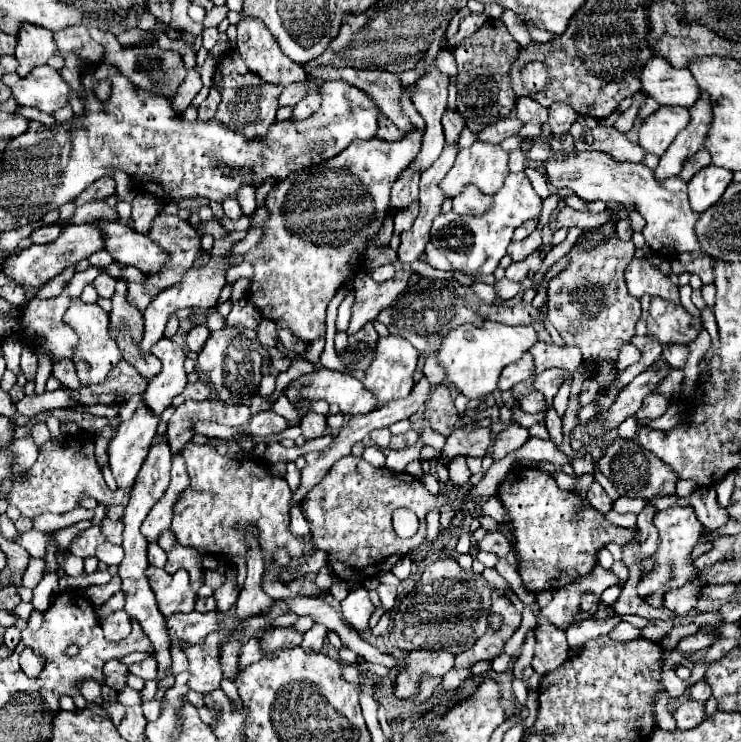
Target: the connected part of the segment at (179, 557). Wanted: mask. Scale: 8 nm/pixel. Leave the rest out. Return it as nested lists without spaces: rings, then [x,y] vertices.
[[[166,530],[160,540],[158,546],[166,552],[168,562],[166,562],[166,572],[174,574],[176,570],[184,568],[190,574],[190,582],[194,586],[194,594],[198,592],[198,588],[204,584],[204,568],[202,568],[202,554],[198,554],[194,548],[190,546],[182,546],[176,542],[174,534],[170,530]]]

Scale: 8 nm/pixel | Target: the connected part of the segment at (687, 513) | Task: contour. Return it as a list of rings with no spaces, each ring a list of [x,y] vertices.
[[[676,506],[676,508],[656,512],[654,514],[654,526],[658,526],[660,536],[662,536],[662,542],[660,542],[658,552],[656,552],[656,562],[674,566],[674,578],[666,584],[666,588],[684,586],[692,576],[696,576],[696,570],[692,566],[692,560],[690,560],[690,552],[692,552],[692,548],[698,544],[698,540],[702,536],[702,524],[698,522],[692,506],[686,506],[686,508]]]

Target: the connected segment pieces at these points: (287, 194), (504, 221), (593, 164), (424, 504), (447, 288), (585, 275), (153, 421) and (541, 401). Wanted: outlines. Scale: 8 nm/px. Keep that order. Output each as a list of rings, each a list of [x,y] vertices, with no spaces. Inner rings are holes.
[[[412,130],[408,134],[404,134],[404,138],[400,138],[398,142],[386,142],[386,140],[380,140],[380,138],[370,138],[370,140],[362,140],[362,142],[352,142],[344,152],[340,152],[338,156],[318,164],[318,166],[310,166],[310,168],[304,168],[296,174],[290,174],[286,180],[280,180],[274,184],[272,192],[268,194],[266,198],[266,208],[270,210],[270,218],[264,222],[264,236],[260,240],[260,244],[256,248],[252,248],[248,254],[246,254],[246,260],[254,266],[254,278],[250,282],[250,300],[256,304],[256,308],[262,312],[264,318],[270,318],[274,322],[286,322],[288,328],[292,330],[294,336],[298,336],[302,342],[310,344],[312,340],[316,338],[322,338],[326,334],[326,324],[324,324],[324,318],[326,318],[326,308],[328,308],[328,302],[334,298],[336,290],[340,286],[344,286],[344,282],[348,278],[352,278],[356,274],[356,264],[358,264],[358,258],[360,258],[360,250],[364,250],[370,242],[370,238],[374,238],[386,218],[384,214],[384,208],[388,206],[390,202],[390,190],[392,190],[392,184],[396,182],[396,178],[400,176],[400,172],[404,168],[408,168],[408,164],[416,158],[416,154],[420,152],[420,144],[422,144],[422,130]]]
[[[524,172],[508,174],[504,186],[492,198],[494,198],[492,208],[480,218],[456,216],[454,212],[450,212],[440,214],[432,224],[430,230],[432,244],[456,266],[456,270],[464,274],[492,274],[498,268],[502,256],[506,254],[508,244],[512,242],[512,232],[522,222],[536,218],[542,210],[542,198],[534,192]]]
[[[554,152],[548,160],[540,162],[540,166],[544,168],[544,174],[554,188],[570,188],[578,198],[586,202],[602,200],[618,204],[622,202],[626,208],[638,206],[640,214],[646,220],[646,226],[642,230],[646,244],[660,256],[700,250],[694,234],[694,222],[698,220],[698,214],[692,212],[688,204],[686,182],[682,182],[680,178],[656,180],[654,172],[648,166],[616,162],[612,156],[602,152]]]
[[[344,456],[330,472],[314,486],[302,500],[302,512],[310,524],[314,550],[328,554],[332,574],[344,582],[362,584],[366,578],[390,572],[406,554],[426,540],[426,514],[440,510],[450,502],[448,498],[430,496],[424,484],[408,472],[392,472],[388,468],[374,468],[362,458]],[[396,508],[410,508],[420,518],[420,530],[414,538],[402,540],[392,528],[392,512]]]
[[[420,278],[418,284],[406,288],[392,306],[382,310],[378,314],[378,322],[386,324],[392,334],[398,334],[406,338],[410,344],[416,346],[420,354],[430,354],[438,352],[438,346],[442,346],[444,336],[460,326],[460,324],[472,324],[480,326],[484,320],[470,308],[464,306],[466,298],[472,298],[474,292],[468,286],[462,286],[456,280],[438,280],[438,278]],[[454,312],[456,312],[456,322],[454,322]]]
[[[616,232],[606,238],[602,244],[598,244],[592,250],[572,250],[570,252],[570,264],[566,270],[580,270],[580,272],[572,272],[576,276],[568,276],[562,278],[562,272],[558,276],[554,276],[548,282],[548,320],[550,324],[558,330],[558,334],[566,340],[566,344],[578,346],[582,350],[582,360],[590,362],[592,366],[590,372],[598,372],[600,364],[606,360],[618,360],[618,352],[624,344],[630,344],[630,340],[636,336],[636,322],[640,318],[640,302],[638,298],[630,296],[626,290],[626,282],[624,282],[624,270],[630,264],[632,256],[634,256],[634,244],[628,240],[620,240],[616,236]]]
[[[140,402],[132,420],[120,422],[118,436],[110,442],[110,468],[120,488],[134,486],[134,478],[146,460],[158,422],[160,418],[154,416],[144,402]]]
[[[532,392],[519,400],[522,409],[528,413],[545,412],[545,397],[540,392]]]

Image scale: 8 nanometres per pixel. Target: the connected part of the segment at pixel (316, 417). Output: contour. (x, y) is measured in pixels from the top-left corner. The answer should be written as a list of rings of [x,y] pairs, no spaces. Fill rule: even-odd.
[[[306,414],[300,422],[300,428],[302,428],[302,436],[306,438],[306,442],[312,442],[316,438],[322,438],[324,436],[324,430],[326,430],[326,416],[320,416],[320,414]]]

